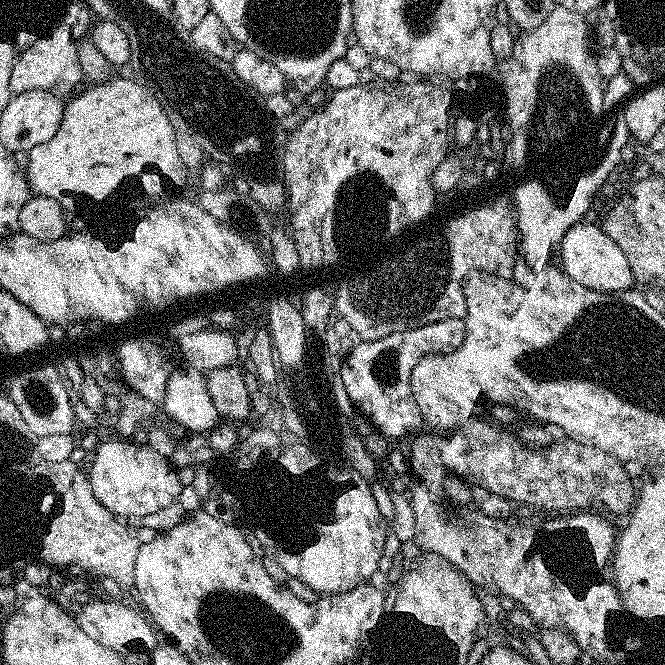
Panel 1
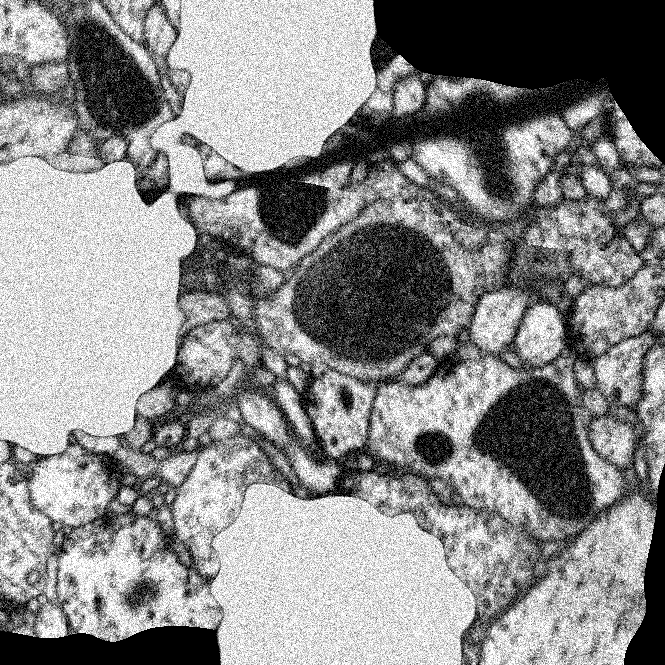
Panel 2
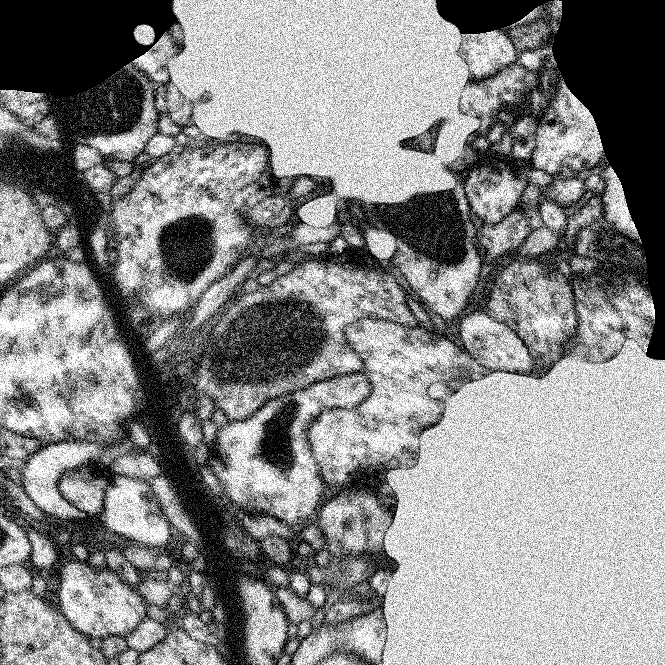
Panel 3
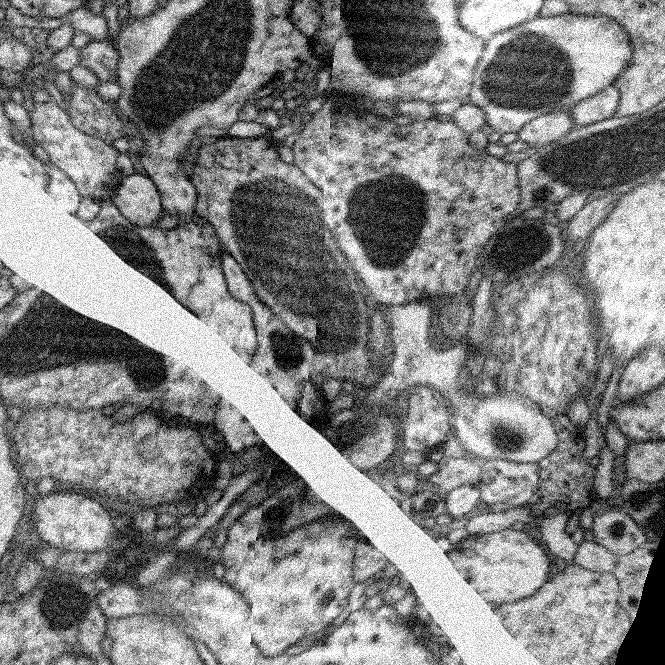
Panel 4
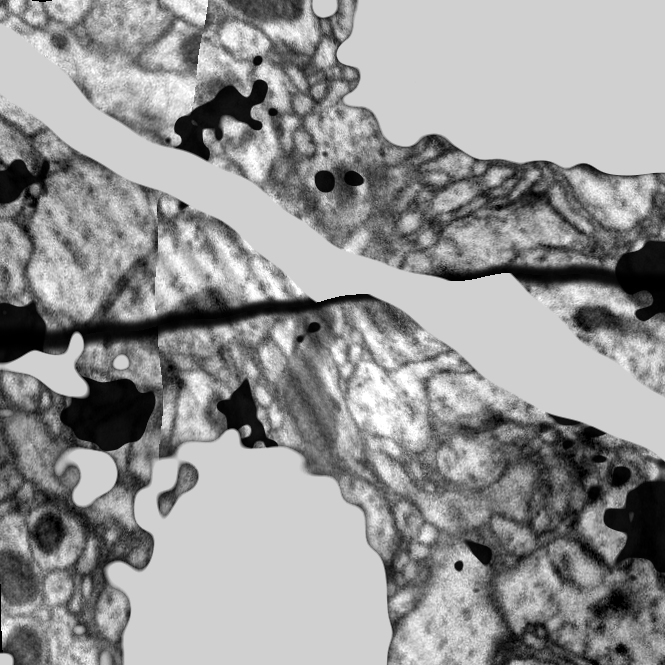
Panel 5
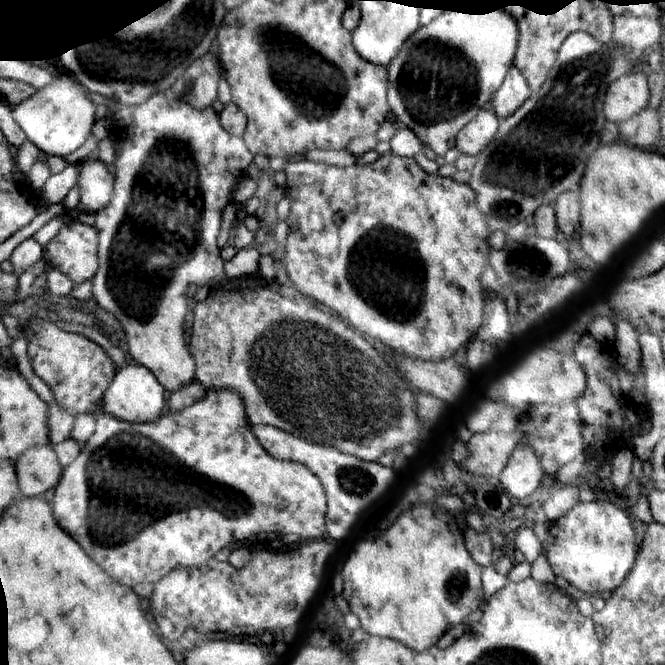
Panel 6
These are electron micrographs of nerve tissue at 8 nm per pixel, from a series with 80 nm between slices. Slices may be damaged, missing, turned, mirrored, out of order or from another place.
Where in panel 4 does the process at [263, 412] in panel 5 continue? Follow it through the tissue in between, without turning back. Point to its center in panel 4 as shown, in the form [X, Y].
[451, 473]

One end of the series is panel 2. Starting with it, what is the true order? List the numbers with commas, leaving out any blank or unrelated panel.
2, 4, 6, 1, 3, 5

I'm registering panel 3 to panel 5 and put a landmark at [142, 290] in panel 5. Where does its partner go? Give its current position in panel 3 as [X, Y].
[32, 289]

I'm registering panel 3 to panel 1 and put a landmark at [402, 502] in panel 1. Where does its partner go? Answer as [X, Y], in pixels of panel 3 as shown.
[309, 592]

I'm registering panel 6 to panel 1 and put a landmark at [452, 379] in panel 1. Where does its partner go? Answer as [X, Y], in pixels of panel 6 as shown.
[284, 487]

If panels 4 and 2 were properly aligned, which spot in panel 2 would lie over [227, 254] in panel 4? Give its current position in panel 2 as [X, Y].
[430, 350]

